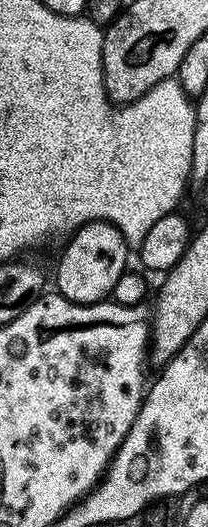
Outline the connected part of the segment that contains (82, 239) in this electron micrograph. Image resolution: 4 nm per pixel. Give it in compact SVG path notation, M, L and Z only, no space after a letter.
M84 223L68 236L61 260L57 263L57 287L64 299L73 303L100 303L108 300L115 289L115 281L127 270L130 244L113 223Z

